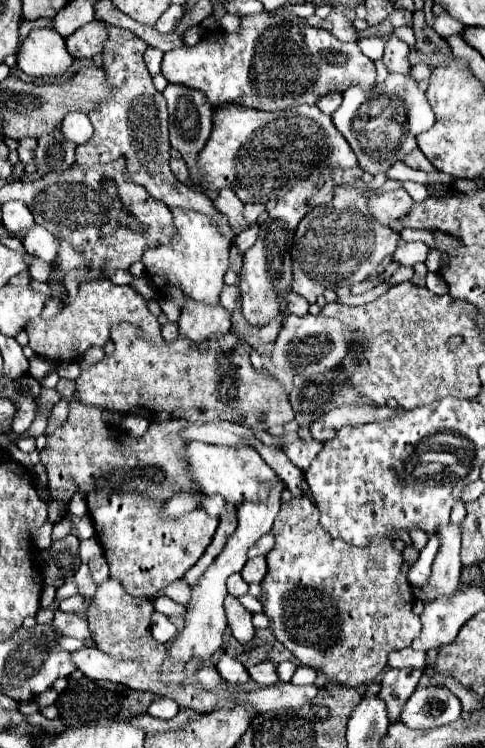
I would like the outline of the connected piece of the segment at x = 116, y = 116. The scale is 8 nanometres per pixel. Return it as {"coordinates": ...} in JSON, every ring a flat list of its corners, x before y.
{"coordinates":[[107,27,107,33,109,37,103,47,103,69,107,73,113,97,109,97,105,103,99,103,89,111,89,119,95,131,87,143,77,147,77,153,75,153,77,163,95,165,95,163,109,163,123,157,131,179,135,183,141,183,155,199,163,201,165,205,193,209,215,217,219,221,221,231,229,239,233,239,225,215,221,215,213,207,211,199,203,191,195,191,179,183,169,169,171,145,169,145,169,131,167,131,167,125,169,125,167,105,163,95,153,87,151,75,143,61,147,43,121,27]]}

